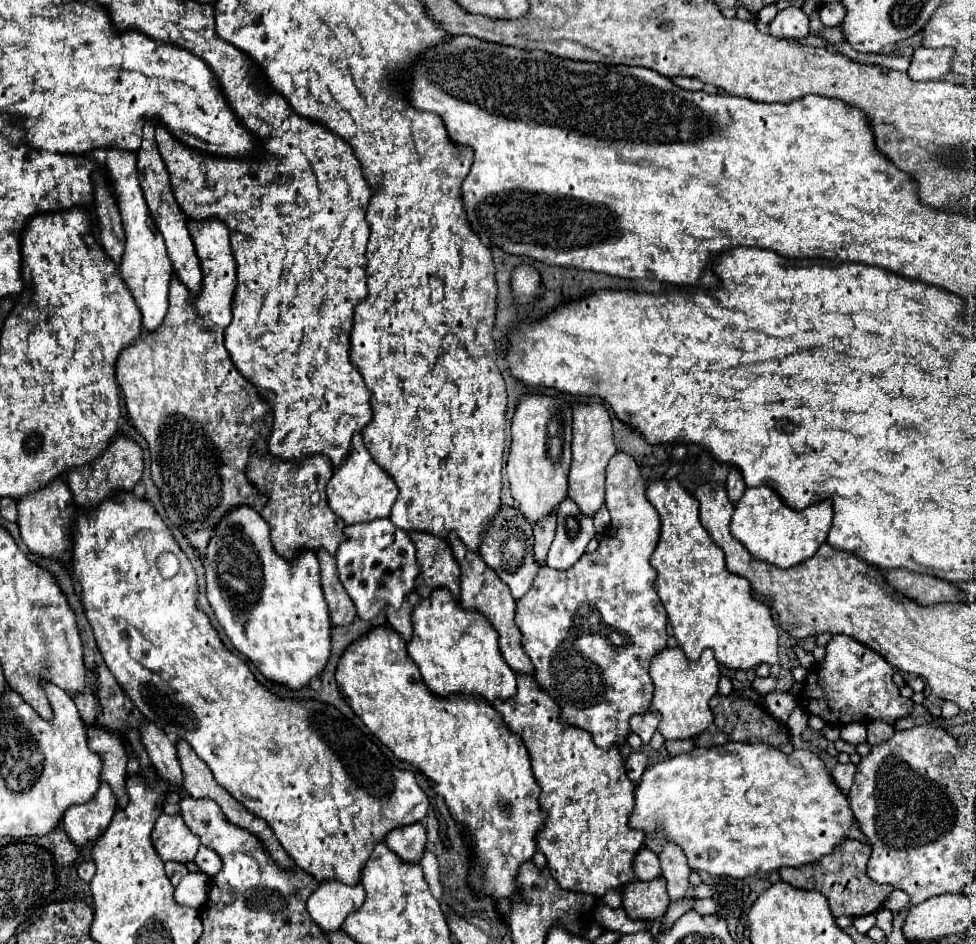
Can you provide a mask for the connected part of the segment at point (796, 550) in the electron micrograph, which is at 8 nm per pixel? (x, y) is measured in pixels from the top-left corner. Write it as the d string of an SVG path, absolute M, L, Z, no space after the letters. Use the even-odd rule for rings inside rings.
M764 486L748 488L734 508L732 536L742 542L754 558L766 560L780 568L796 566L816 554L820 544L826 542L828 530L832 526L832 502L820 502L804 510L792 510L786 506L774 490Z

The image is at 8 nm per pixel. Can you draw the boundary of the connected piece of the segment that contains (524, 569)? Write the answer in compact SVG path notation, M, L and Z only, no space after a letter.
M502 508L500 514L496 514L494 522L490 522L490 528L484 534L482 546L480 546L480 556L486 560L486 564L500 576L502 582L510 588L514 600L520 600L528 588L532 586L532 580L540 566L534 562L534 538L532 538L532 526L518 514L518 508Z

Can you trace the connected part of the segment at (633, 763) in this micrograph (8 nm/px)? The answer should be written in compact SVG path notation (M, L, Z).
M630 754L630 756L626 758L626 764L624 764L624 766L626 766L628 778L630 778L632 782L638 782L640 776L644 774L646 766L648 766L648 760L646 760L644 754Z

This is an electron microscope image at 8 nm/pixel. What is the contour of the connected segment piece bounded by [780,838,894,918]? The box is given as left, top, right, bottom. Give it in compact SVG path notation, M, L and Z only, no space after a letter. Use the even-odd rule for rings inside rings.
M846 838L834 848L832 854L828 854L816 862L816 872L810 874L810 872L804 872L802 868L780 868L780 876L784 882L788 882L796 888L816 890L816 892L824 894L830 904L830 912L834 916L850 916L850 918L866 916L866 914L874 914L876 910L880 910L884 900L888 898L888 894L894 890L890 884L876 884L874 880L870 880L870 876L866 874L868 858L870 858L868 844Z

